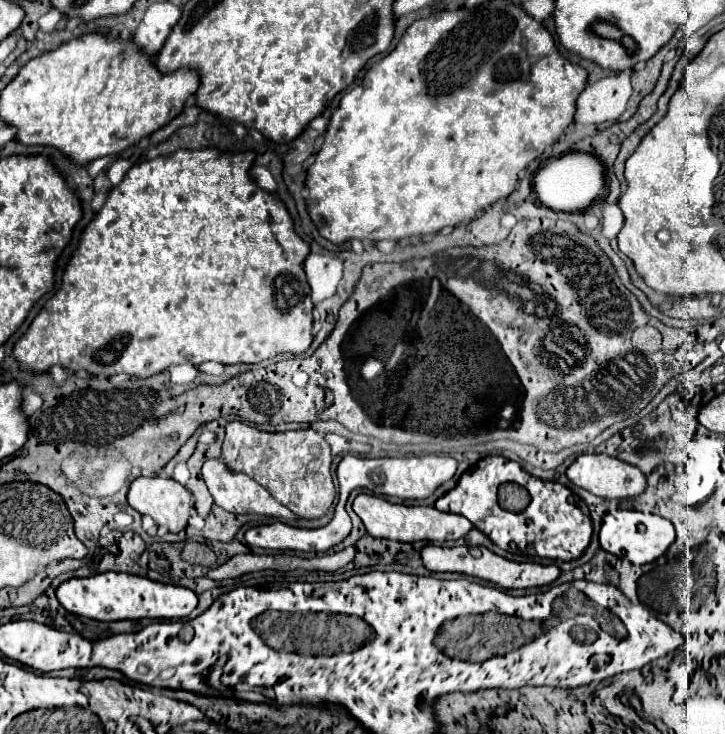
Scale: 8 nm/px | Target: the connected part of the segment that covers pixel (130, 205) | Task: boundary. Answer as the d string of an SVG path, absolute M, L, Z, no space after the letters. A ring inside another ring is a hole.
M206 147L198 151L178 149L172 155L134 163L134 167L124 175L122 183L110 191L96 219L84 229L78 251L72 255L68 269L62 277L60 291L56 291L56 295L48 299L48 303L28 327L28 331L16 341L14 357L18 359L18 363L30 371L48 371L54 365L62 365L70 371L86 369L92 375L112 377L116 373L126 373L134 377L150 377L168 369L172 363L192 363L198 367L204 361L218 361L222 365L234 365L260 363L278 353L304 353L314 341L312 289L304 273L304 259L310 255L310 245L300 235L296 235L294 221L284 201L256 185L256 179L250 173L254 159L254 151L228 153L220 151L218 147Z

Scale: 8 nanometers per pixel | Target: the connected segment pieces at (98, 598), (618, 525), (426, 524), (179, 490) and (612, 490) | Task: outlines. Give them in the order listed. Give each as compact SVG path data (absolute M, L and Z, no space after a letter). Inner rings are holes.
M98 573L90 577L78 577L64 581L56 589L56 597L60 605L74 615L96 619L96 621L120 621L120 619L182 619L188 617L198 605L198 597L194 591L178 585L164 585L158 581L150 581L146 577L130 575L130 573Z
M614 509L604 517L602 529L600 529L602 549L620 559L628 559L634 565L646 565L646 563L656 561L658 557L662 557L668 551L668 547L674 541L676 541L674 525L668 519L664 519L660 515L652 515L652 513Z
M360 493L354 499L354 511L362 519L368 535L378 539L390 539L390 541L402 541L402 543L414 543L414 541L454 541L460 537L466 537L466 533L472 529L472 523L454 513L442 513L434 507L426 505L398 505L390 503L382 497L374 497L368 493Z
M138 477L128 489L128 503L140 513L150 515L158 525L180 533L194 507L192 493L174 479L166 477Z
M580 455L568 467L566 475L574 485L578 485L578 487L582 487L582 489L586 489L586 491L590 491L598 497L604 497L604 499L638 497L646 489L646 477L638 467L634 467L630 463L624 463L616 457L608 457L608 455Z

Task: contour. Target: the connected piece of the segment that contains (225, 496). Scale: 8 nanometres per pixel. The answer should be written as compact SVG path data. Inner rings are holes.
M208 459L202 467L202 477L208 485L208 491L212 493L216 505L230 513L258 513L258 515L272 515L272 517L282 517L282 519L294 519L296 515L280 505L264 487L260 487L256 481L252 481L246 473L236 473L226 467L222 459Z

